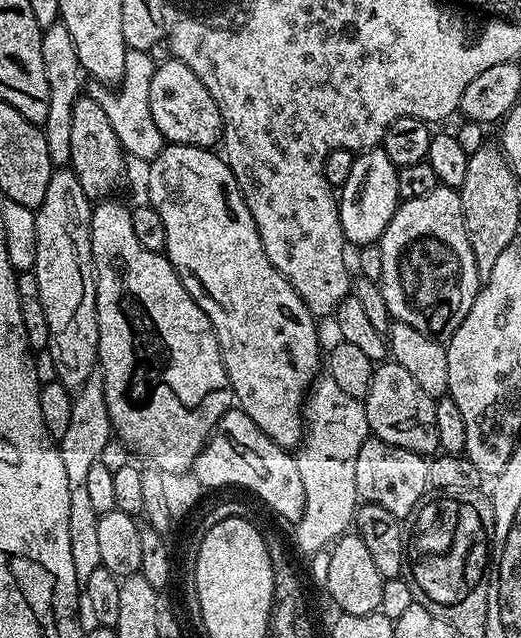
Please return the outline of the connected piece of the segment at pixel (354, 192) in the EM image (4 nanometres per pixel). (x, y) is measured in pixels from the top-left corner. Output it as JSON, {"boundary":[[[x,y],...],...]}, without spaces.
{"boundary":[[[380,147],[361,150],[355,156],[352,172],[337,194],[338,222],[351,246],[361,247],[381,242],[384,231],[388,223],[392,223],[392,215],[396,215],[400,204],[396,187],[398,170],[398,166],[392,163],[392,159],[388,159],[388,155]]]}

